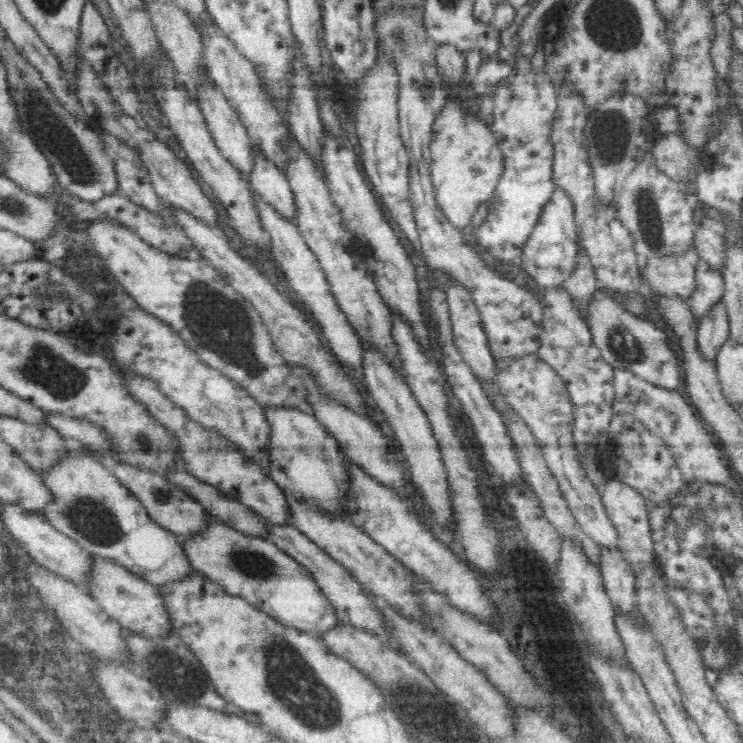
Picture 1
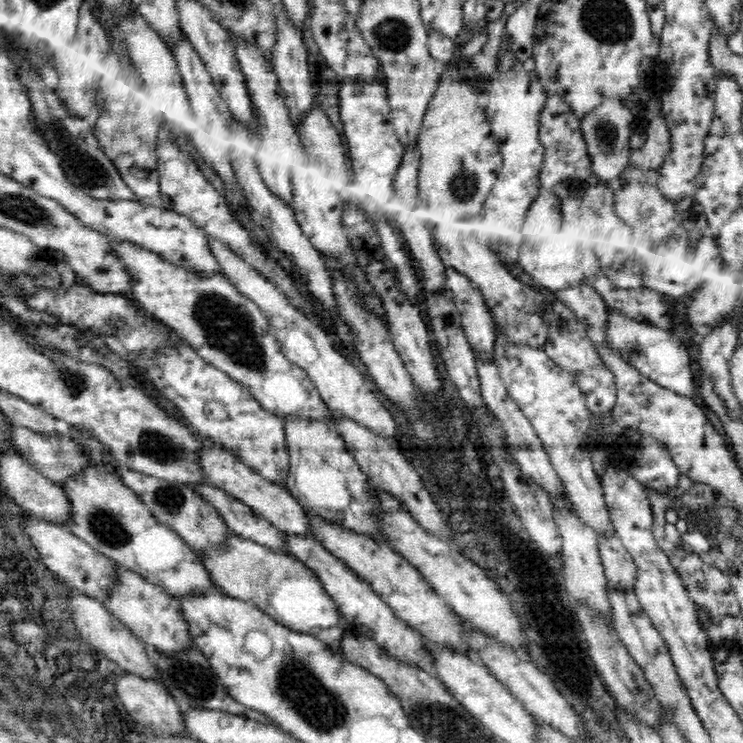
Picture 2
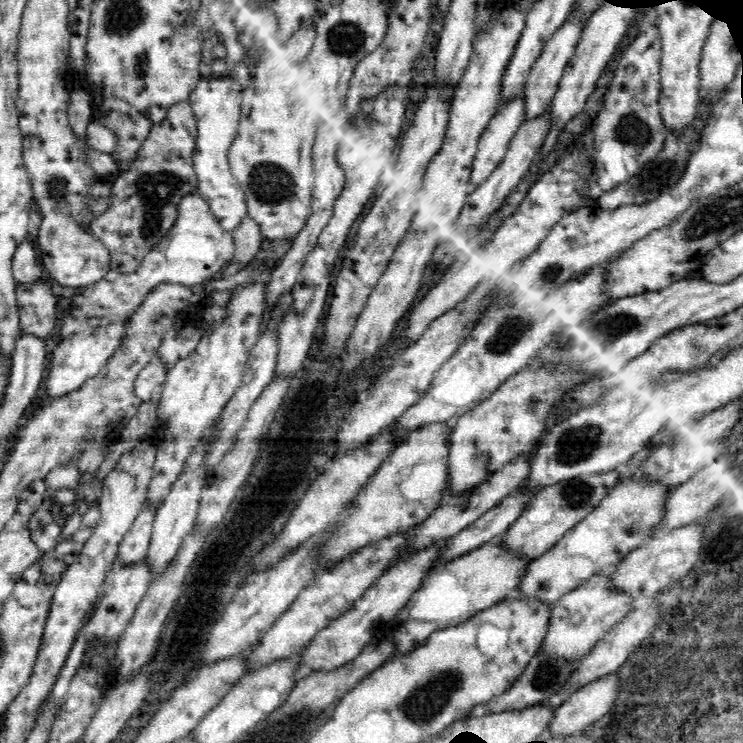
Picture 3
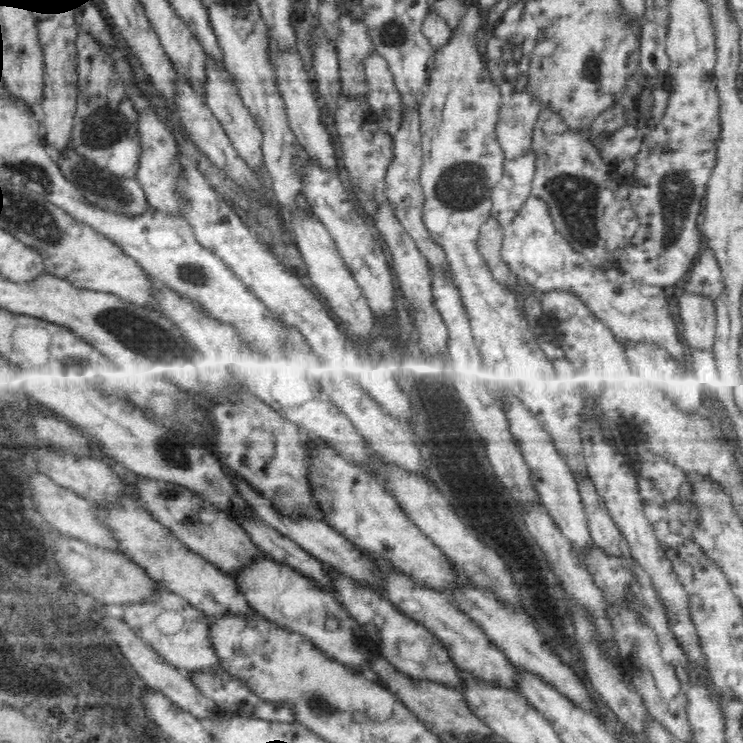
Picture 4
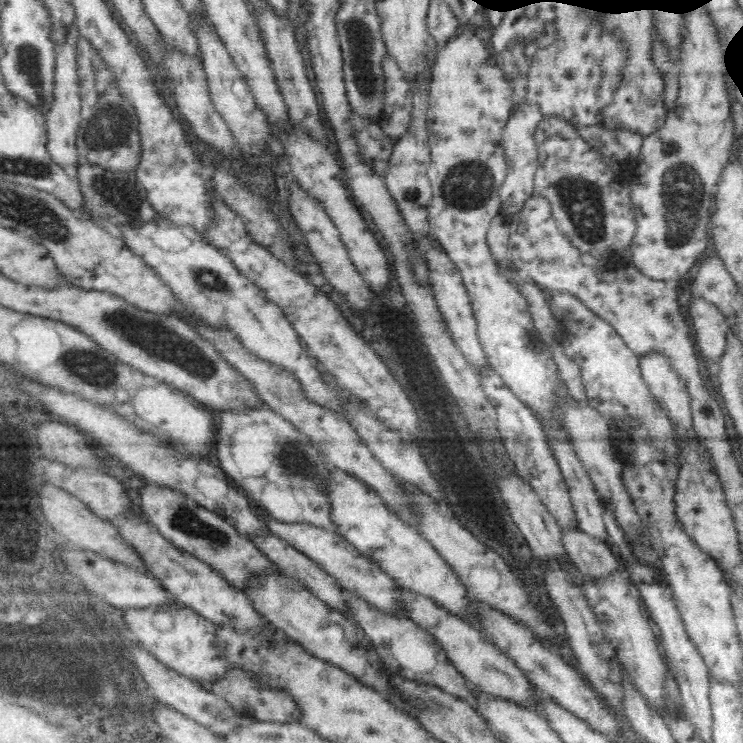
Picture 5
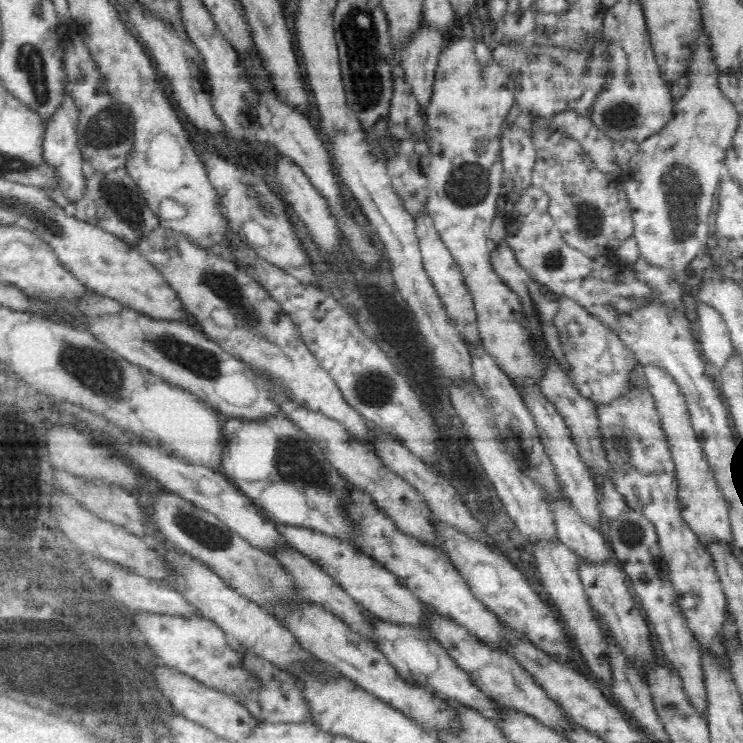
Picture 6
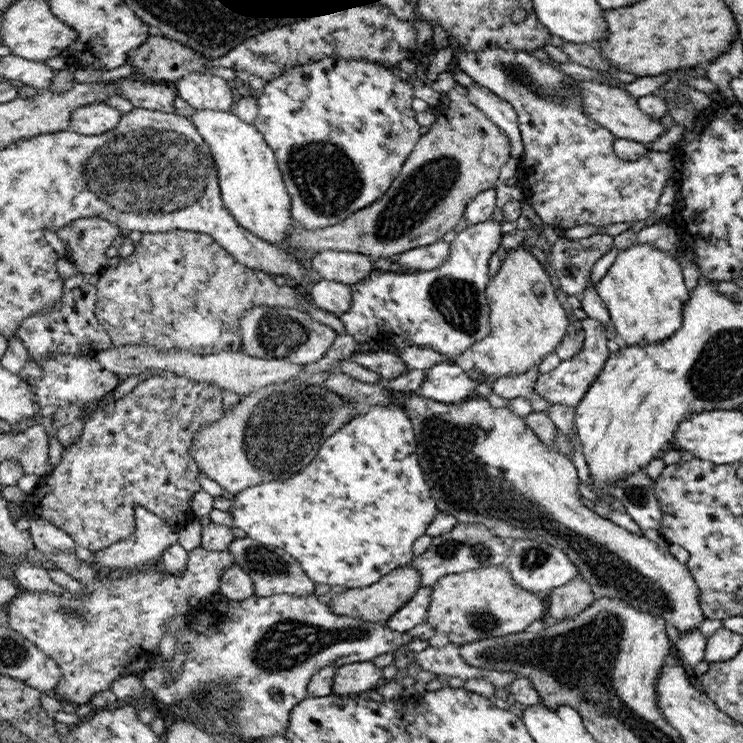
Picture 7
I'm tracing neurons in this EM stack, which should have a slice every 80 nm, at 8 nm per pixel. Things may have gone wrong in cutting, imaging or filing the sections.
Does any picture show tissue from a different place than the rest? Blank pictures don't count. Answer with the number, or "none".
7

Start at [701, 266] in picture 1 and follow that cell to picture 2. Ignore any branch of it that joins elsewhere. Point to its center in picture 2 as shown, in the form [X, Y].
[711, 304]

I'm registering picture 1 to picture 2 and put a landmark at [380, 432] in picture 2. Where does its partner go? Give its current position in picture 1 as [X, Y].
[373, 430]

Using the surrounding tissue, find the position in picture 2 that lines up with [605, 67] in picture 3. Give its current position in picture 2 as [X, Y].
[133, 63]

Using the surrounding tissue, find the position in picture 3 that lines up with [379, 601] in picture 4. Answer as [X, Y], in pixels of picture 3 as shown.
[366, 598]

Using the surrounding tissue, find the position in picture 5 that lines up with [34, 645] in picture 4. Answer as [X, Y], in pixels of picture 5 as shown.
[28, 645]

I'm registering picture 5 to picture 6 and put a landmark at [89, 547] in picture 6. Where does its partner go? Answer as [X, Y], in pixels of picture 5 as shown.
[89, 547]

